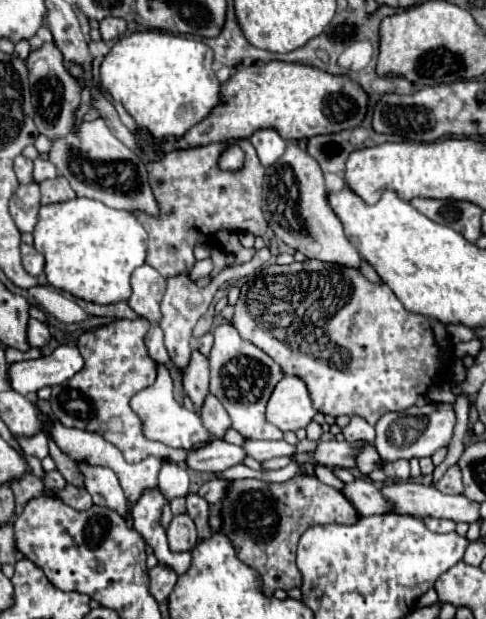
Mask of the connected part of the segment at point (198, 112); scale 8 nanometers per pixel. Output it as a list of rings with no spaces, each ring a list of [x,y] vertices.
[[[136,31],[128,37],[120,37],[104,57],[100,63],[100,85],[110,93],[114,101],[124,105],[124,109],[140,127],[148,129],[156,139],[170,135],[180,139],[190,127],[208,117],[212,107],[220,103],[220,81],[216,79],[212,61],[212,49],[200,39],[166,31]]]

